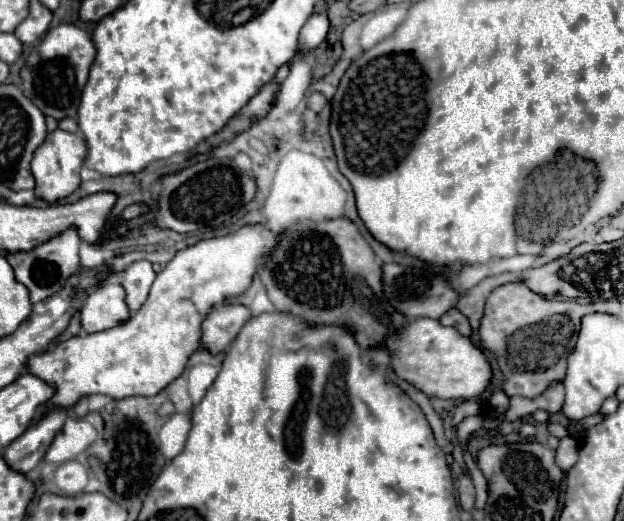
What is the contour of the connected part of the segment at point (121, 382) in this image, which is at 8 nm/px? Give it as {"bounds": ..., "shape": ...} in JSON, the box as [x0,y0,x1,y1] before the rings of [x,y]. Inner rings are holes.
{"bounds":[27,226,277,408],"shape":[[[243,226],[235,234],[201,240],[195,246],[189,246],[175,254],[175,258],[157,274],[145,304],[137,312],[133,312],[129,320],[95,334],[77,334],[69,340],[59,342],[51,350],[31,354],[27,358],[27,372],[41,378],[55,390],[55,394],[47,400],[47,406],[73,408],[81,398],[87,398],[91,394],[105,394],[119,400],[137,394],[155,396],[157,392],[161,392],[185,370],[187,358],[199,348],[201,320],[215,304],[221,304],[227,296],[237,296],[245,292],[257,270],[257,260],[261,260],[265,252],[273,248],[273,240],[277,240],[277,234],[261,226]]]}

